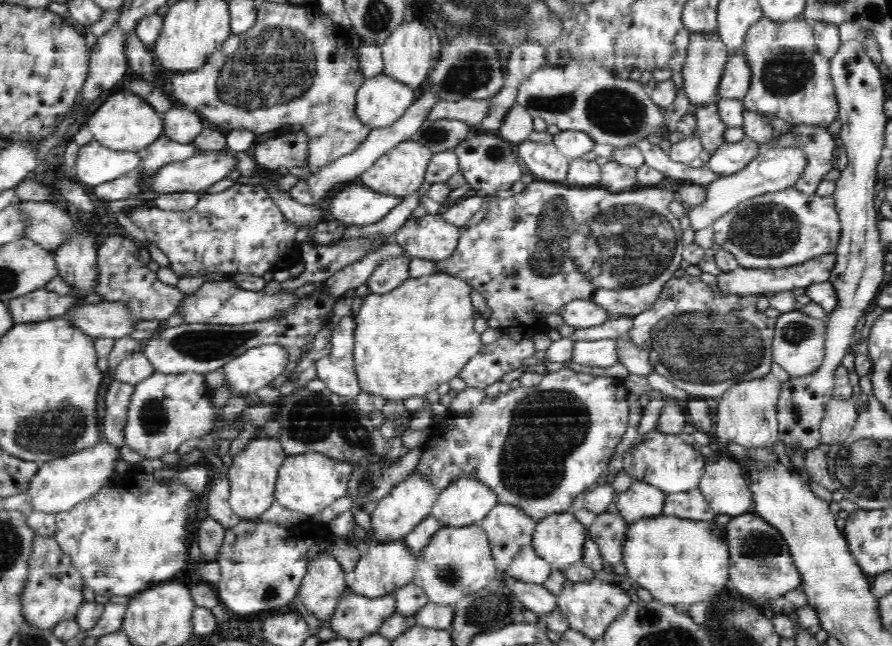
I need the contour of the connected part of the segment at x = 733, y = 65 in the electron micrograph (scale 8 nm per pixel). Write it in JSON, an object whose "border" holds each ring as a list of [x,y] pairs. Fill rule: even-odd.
{"border":[[[744,52],[731,54],[720,83],[720,96],[743,99],[753,83],[753,69]]]}

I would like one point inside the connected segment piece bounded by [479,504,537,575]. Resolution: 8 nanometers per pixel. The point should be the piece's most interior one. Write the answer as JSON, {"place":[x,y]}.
{"place":[509,531]}

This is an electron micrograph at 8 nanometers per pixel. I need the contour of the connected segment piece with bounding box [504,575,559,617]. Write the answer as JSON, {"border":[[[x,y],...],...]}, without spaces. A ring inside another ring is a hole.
{"border":[[[505,575],[504,579],[508,581],[508,587],[516,593],[522,604],[537,615],[546,617],[559,610],[558,595],[549,592],[543,584],[518,582],[513,578],[507,578]]]}

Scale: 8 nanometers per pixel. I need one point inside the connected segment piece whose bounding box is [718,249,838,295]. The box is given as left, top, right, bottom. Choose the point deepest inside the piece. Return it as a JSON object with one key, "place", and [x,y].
{"place":[818,269]}

